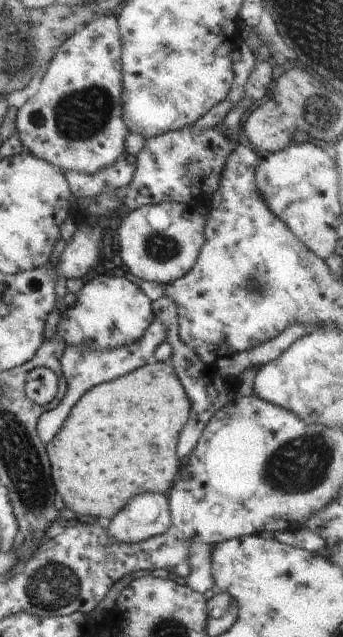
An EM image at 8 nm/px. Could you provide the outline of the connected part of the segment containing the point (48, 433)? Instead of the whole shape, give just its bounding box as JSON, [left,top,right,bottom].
[37,316,166,444]

